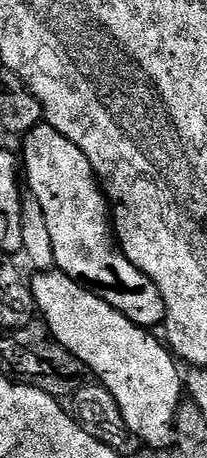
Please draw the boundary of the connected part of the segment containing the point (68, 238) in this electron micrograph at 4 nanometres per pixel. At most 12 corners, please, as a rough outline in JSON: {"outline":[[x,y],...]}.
{"outline":[[45,122],[24,180],[57,267],[133,324],[166,319],[156,282],[116,250],[84,150]]}

